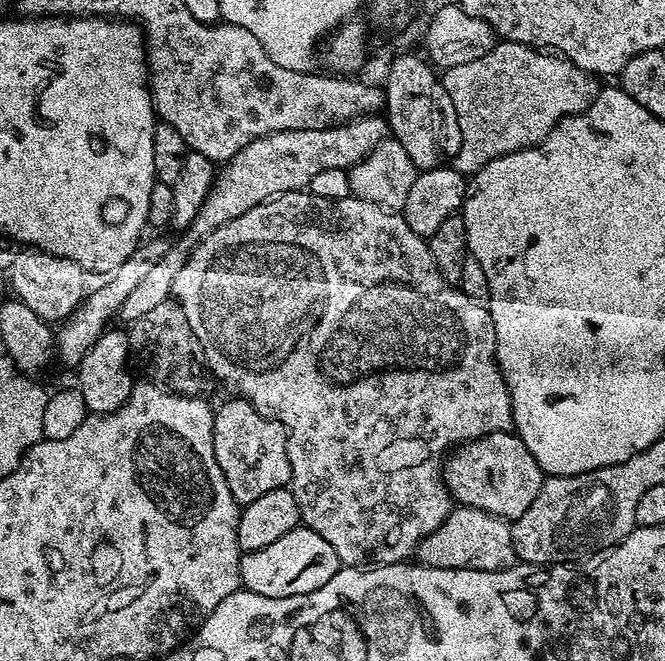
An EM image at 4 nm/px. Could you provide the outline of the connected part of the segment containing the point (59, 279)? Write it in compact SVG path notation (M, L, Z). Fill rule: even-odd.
M31 246L16 251L14 262L10 262L8 267L6 279L12 287L11 295L30 306L30 310L34 310L34 314L38 314L45 322L56 319L59 321L65 314L71 313L90 290L90 273L78 266L78 262L61 256L51 256L49 252L41 252Z

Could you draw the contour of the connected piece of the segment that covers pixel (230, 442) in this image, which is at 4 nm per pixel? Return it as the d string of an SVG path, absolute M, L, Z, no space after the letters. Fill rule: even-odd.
M232 398L221 408L215 409L212 417L212 437L214 438L214 458L218 458L218 466L222 466L222 474L226 478L226 486L230 486L230 494L236 499L237 505L249 504L274 488L291 485L292 467L288 457L288 434L283 424L271 415L256 408L249 400Z

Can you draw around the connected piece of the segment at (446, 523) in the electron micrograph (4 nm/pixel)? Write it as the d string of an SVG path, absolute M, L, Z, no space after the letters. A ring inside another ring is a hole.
M467 506L453 507L441 524L417 544L414 556L430 568L469 568L483 572L496 572L518 560L509 521L481 508Z

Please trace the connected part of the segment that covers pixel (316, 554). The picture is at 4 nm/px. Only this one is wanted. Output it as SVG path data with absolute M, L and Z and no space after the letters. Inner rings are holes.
M297 526L290 530L290 534L282 534L276 542L270 542L268 546L262 546L253 552L245 551L240 557L240 583L245 589L254 594L262 594L266 598L286 598L294 594L306 594L334 578L342 565L338 554L334 554L334 546L326 542L317 532L307 526Z

